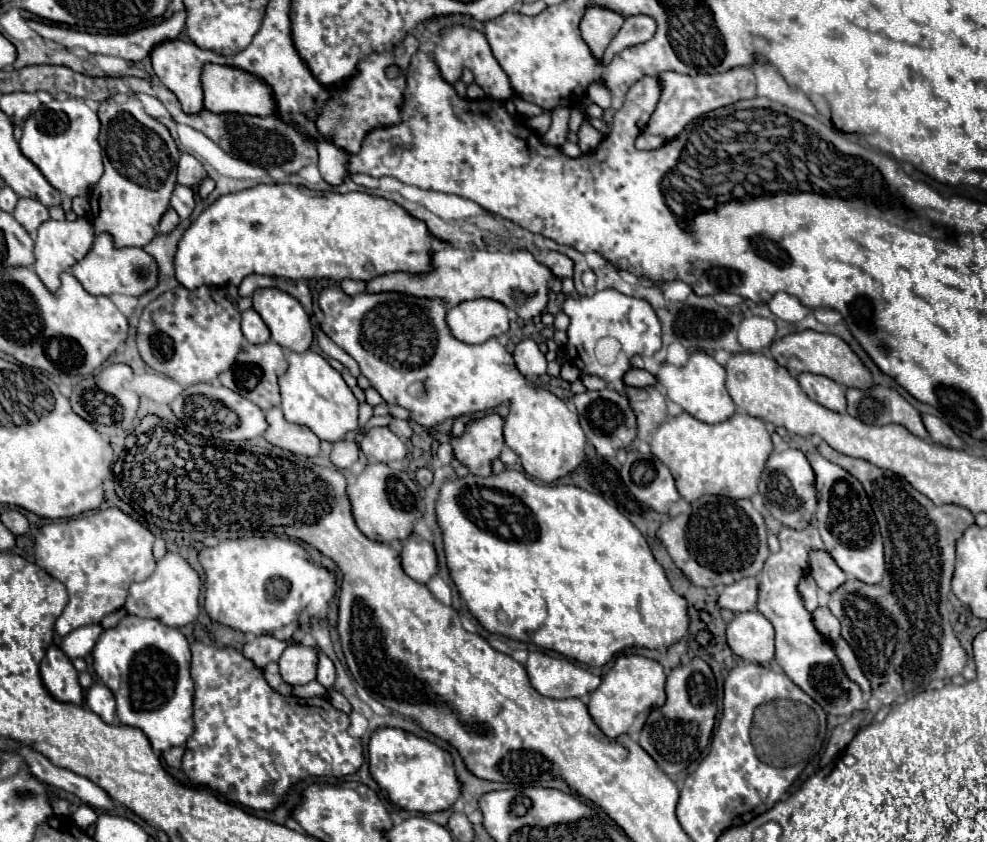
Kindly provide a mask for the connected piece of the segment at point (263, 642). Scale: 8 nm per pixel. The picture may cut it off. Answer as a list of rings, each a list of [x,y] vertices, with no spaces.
[[[255,636],[251,638],[245,648],[243,648],[243,654],[255,662],[257,668],[263,668],[267,666],[269,662],[275,662],[279,660],[281,652],[287,648],[289,642],[283,642],[283,640],[277,640],[273,636]]]

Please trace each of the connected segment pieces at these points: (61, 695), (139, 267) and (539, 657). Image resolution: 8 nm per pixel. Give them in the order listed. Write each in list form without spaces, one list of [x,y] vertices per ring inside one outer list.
[[[49,646],[41,662],[41,678],[51,696],[57,698],[59,702],[71,704],[83,702],[83,690],[77,682],[77,670],[73,668],[71,660],[59,646]]]
[[[99,234],[89,254],[83,260],[79,260],[75,266],[71,266],[71,274],[93,296],[127,294],[137,298],[157,286],[159,270],[157,270],[157,262],[143,248],[115,248],[109,234]]]
[[[531,652],[525,664],[531,686],[549,698],[581,698],[591,694],[601,678],[565,658],[551,658],[543,652]]]

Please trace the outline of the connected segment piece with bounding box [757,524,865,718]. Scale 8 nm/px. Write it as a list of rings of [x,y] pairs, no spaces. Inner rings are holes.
[[[809,524],[805,530],[781,526],[777,538],[781,548],[777,554],[771,554],[763,566],[757,600],[757,610],[775,628],[775,662],[803,692],[813,696],[815,702],[819,702],[827,714],[847,718],[857,710],[865,708],[861,700],[861,690],[845,676],[833,646],[815,630],[811,612],[805,610],[797,592],[797,582],[801,580],[801,574],[809,572],[809,554],[813,550],[823,550],[825,546],[813,524]]]

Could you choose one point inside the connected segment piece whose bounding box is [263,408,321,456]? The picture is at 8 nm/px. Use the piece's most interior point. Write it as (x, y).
(298, 439)

